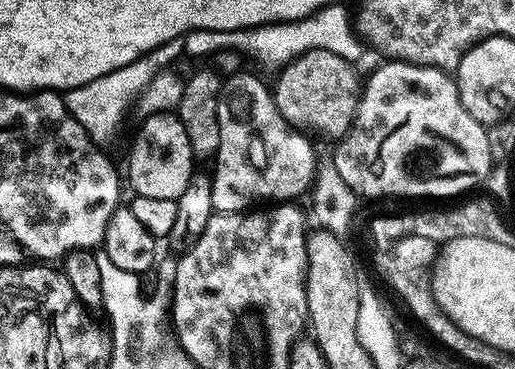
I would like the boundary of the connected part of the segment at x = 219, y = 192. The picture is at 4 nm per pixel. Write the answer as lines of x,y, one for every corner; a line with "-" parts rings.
240,70
226,77
223,93
219,95
217,122
221,126
219,149
213,153
213,206
216,212
241,212
252,207
254,200
263,202
291,202
312,187
317,171
317,155
311,149
312,141
287,123
277,110
270,87
267,88
247,70

